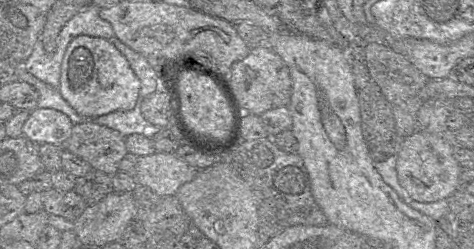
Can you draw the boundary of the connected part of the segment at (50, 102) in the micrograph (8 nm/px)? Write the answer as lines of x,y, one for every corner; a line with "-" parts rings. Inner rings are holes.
16,64
16,74
17,79
23,82
26,82
32,85
38,92
38,108
49,108
58,110
64,114
66,114
73,124
82,123
87,120
93,120
97,122
97,118
95,119
87,119
74,110
70,104
62,97
58,88
52,87
29,72
27,72
22,64

